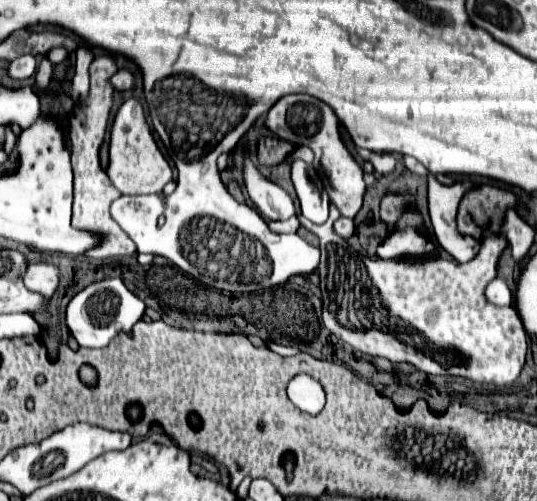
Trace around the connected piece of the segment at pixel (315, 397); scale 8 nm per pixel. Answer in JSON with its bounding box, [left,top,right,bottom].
[288,374,326,414]

